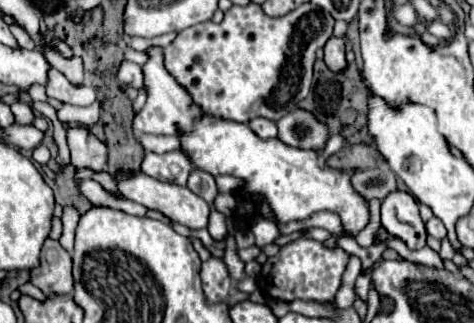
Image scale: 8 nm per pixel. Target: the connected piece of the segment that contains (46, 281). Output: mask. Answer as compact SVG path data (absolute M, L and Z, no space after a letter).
M47 238L41 252L41 266L31 270L31 280L37 288L49 294L71 294L71 256L57 242Z

